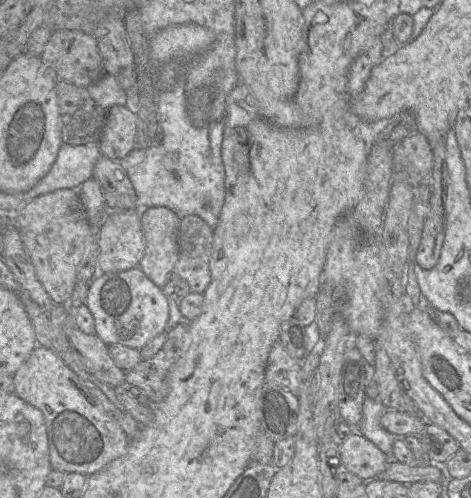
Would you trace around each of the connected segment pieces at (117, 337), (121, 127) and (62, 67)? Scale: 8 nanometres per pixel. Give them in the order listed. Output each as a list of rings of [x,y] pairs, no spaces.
[[[140,269],[98,273],[89,284],[86,297],[96,328],[96,335],[106,344],[120,344],[140,350],[150,340],[165,331],[169,319],[168,297]]]
[[[126,105],[108,109],[107,120],[98,147],[101,155],[121,161],[136,147],[137,115]]]
[[[80,30],[53,31],[40,57],[56,71],[58,80],[67,81],[78,87],[86,88],[105,73],[96,39]]]

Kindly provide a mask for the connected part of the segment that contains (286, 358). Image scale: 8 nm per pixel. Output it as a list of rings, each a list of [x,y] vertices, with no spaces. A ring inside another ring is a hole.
[[[280,341],[272,346],[265,368],[265,382],[280,386],[297,396],[301,363],[292,358]]]

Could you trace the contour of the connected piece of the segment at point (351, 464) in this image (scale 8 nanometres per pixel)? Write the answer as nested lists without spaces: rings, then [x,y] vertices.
[[[359,432],[342,442],[340,456],[345,471],[366,482],[377,479],[389,464],[388,457]]]

